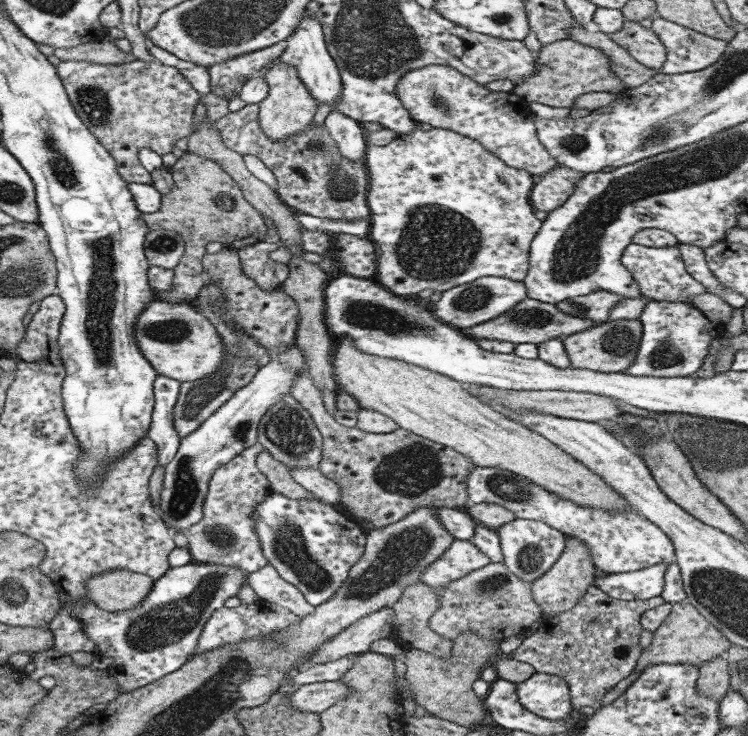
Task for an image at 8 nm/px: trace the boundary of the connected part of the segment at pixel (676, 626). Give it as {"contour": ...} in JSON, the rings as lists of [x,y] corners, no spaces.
{"contour":[[[686,601],[673,604],[666,620],[653,632],[653,638],[652,644],[643,650],[632,674],[602,697],[598,709],[610,706],[640,677],[643,670],[652,664],[694,664],[694,666],[700,668],[702,664],[714,661],[714,659],[724,655],[732,645],[720,630],[710,624],[698,612],[697,608]]]}

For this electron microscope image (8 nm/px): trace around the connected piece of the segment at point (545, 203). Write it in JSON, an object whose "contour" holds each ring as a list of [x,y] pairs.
{"contour":[[[558,163],[552,172],[541,177],[542,180],[536,183],[530,192],[531,206],[533,209],[549,213],[562,207],[574,193],[576,183],[584,175]]]}

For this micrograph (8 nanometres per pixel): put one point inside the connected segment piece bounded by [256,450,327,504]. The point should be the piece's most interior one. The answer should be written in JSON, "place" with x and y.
{"place":[281,480]}

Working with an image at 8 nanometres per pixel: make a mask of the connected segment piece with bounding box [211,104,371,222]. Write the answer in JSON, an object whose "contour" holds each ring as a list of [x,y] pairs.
{"contour":[[[259,104],[246,105],[238,111],[230,111],[226,116],[212,121],[211,124],[219,130],[223,143],[241,155],[252,154],[260,159],[274,173],[278,183],[277,196],[290,209],[318,218],[328,220],[360,220],[368,218],[371,213],[367,204],[369,178],[362,165],[354,160],[348,160],[339,151],[339,146],[331,137],[327,127],[314,124],[306,131],[292,135],[285,141],[275,141],[261,129],[259,123]]]}

